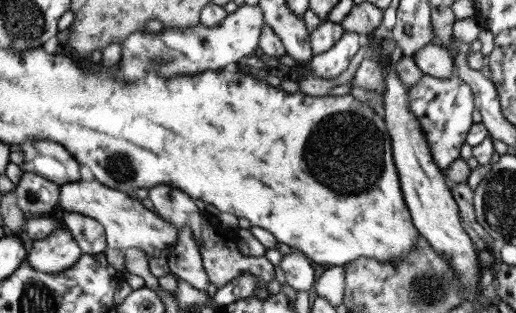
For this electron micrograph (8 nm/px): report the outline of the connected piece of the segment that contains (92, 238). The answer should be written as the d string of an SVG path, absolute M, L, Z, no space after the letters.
M58 211L61 225L71 234L83 254L98 254L106 248L106 237L100 223L74 211Z

